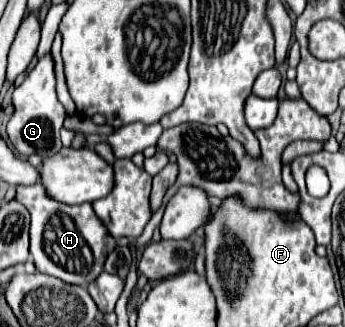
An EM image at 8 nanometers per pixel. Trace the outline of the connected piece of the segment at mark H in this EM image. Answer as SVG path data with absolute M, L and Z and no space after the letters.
M40 184L16 186L16 200L24 204L30 212L30 254L40 272L56 276L66 284L76 284L84 288L100 276L106 256L114 250L116 242L112 240L104 224L100 224L100 218L94 214L90 204L60 204L56 200L50 200Z

